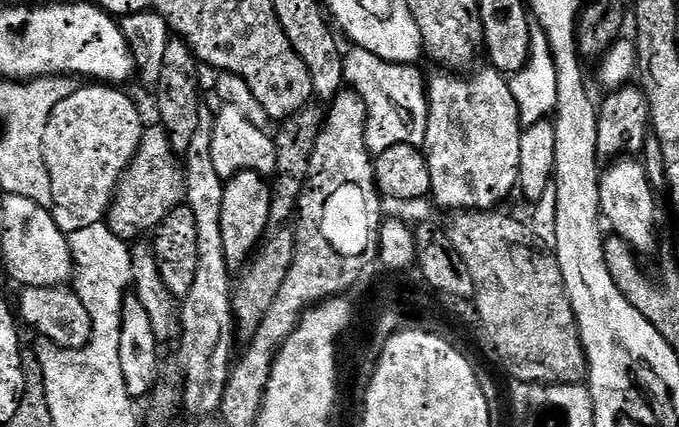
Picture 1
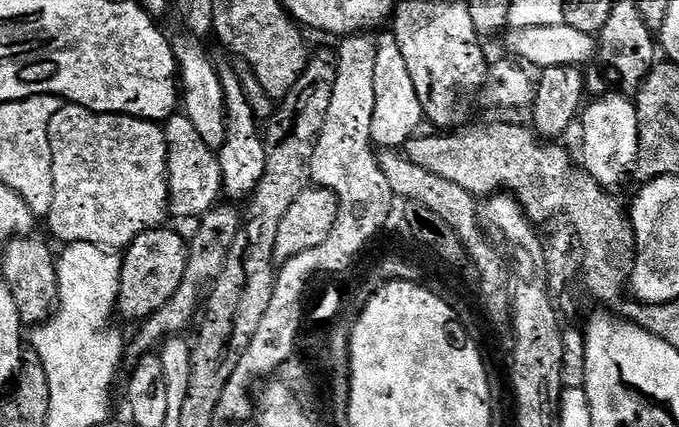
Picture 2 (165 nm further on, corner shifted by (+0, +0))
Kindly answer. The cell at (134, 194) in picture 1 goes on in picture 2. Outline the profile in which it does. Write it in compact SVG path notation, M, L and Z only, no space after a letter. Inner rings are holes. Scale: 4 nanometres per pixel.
M174 114L165 123L164 129L168 142L169 207L171 213L180 218L199 219L219 203L221 199L219 196L222 196L224 192L224 175L222 174L219 155L215 149L209 146L208 141L188 116Z

